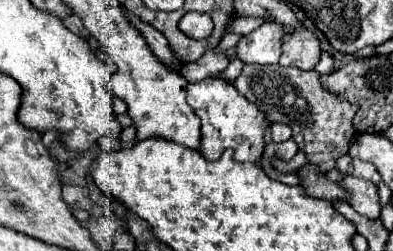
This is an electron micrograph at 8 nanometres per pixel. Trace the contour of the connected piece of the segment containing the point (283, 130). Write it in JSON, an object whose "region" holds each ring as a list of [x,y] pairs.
{"region":[[[272,124],[272,140],[274,142],[286,142],[292,138],[292,130],[288,124]]]}

